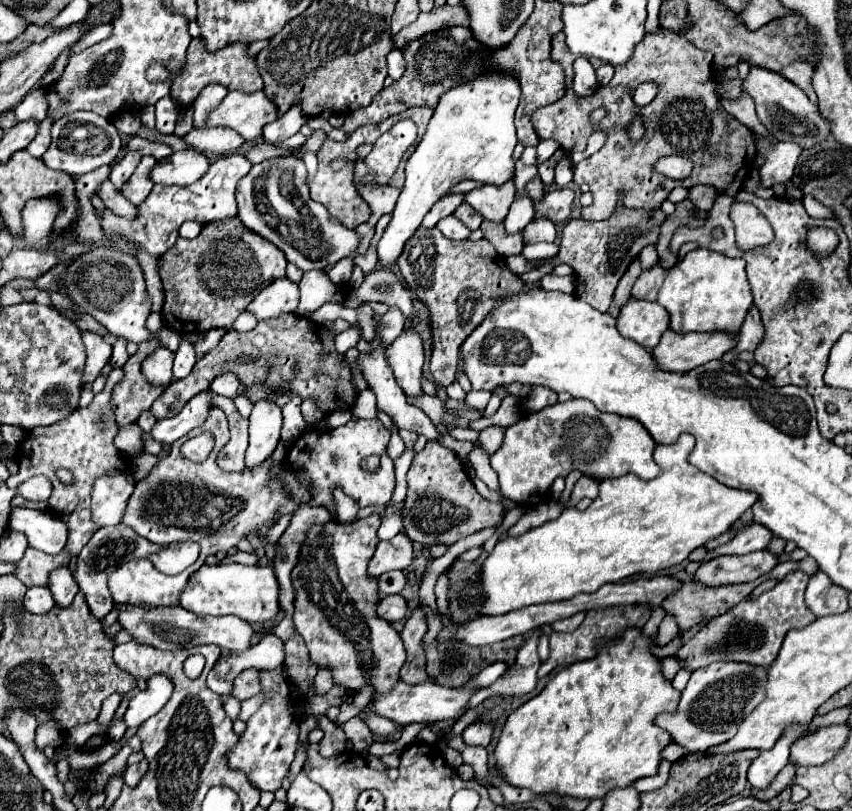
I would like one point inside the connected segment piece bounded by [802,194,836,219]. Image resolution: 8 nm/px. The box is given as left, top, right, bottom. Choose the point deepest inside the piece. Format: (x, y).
(814, 209)

